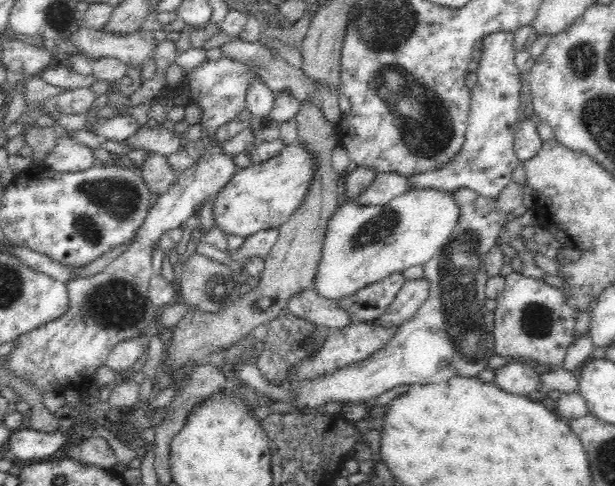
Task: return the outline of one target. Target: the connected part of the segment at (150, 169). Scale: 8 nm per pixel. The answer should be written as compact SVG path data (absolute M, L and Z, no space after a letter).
M148 151L136 167L149 192L155 194L158 199L162 198L178 180L178 171L170 166L166 158L165 155Z

